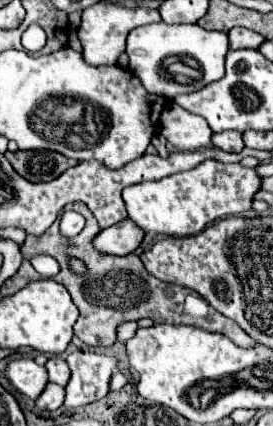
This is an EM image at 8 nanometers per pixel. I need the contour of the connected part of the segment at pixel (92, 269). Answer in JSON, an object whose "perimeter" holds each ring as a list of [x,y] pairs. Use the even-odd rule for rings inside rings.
{"perimeter":[[[80,203],[80,207],[76,207],[73,204],[67,204],[59,214],[54,225],[38,235],[38,237],[28,237],[22,245],[22,253],[28,259],[32,259],[34,255],[50,255],[54,257],[62,271],[54,277],[54,281],[62,283],[74,305],[78,307],[80,311],[80,317],[74,325],[74,333],[84,341],[88,343],[90,347],[108,347],[116,341],[116,329],[120,323],[124,321],[138,321],[138,319],[144,319],[144,317],[150,317],[154,323],[192,323],[196,327],[202,327],[202,329],[208,329],[208,331],[216,331],[216,333],[222,333],[226,335],[228,339],[232,339],[236,345],[240,347],[254,347],[254,341],[228,317],[220,315],[216,309],[208,309],[208,315],[206,317],[184,317],[182,313],[182,303],[184,299],[192,293],[190,289],[186,287],[180,287],[180,285],[174,285],[174,283],[168,283],[168,297],[166,297],[166,283],[164,281],[158,281],[154,275],[150,275],[146,271],[146,267],[142,265],[142,259],[138,255],[132,253],[132,261],[126,261],[126,257],[116,257],[116,255],[106,255],[106,253],[98,253],[92,245],[94,237],[98,235],[100,231],[100,225],[98,221],[94,221],[90,209]],[[69,210],[76,210],[86,217],[86,227],[80,231],[78,237],[74,239],[66,239],[64,235],[60,235],[59,221],[62,214]],[[70,257],[76,257],[80,261],[84,261],[86,265],[86,275],[78,275],[74,271],[70,271]]]}

